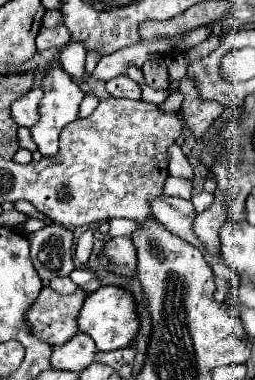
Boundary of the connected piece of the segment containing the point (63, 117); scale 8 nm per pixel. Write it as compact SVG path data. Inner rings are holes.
M52 59L48 63L48 71L44 73L44 79L42 79L40 89L44 91L44 97L40 101L40 107L38 107L40 119L36 121L36 125L30 127L30 135L32 135L32 141L38 145L38 151L44 157L52 157L58 151L58 135L60 135L62 127L78 119L78 109L80 109L80 103L84 99L84 91L62 69L60 59Z

